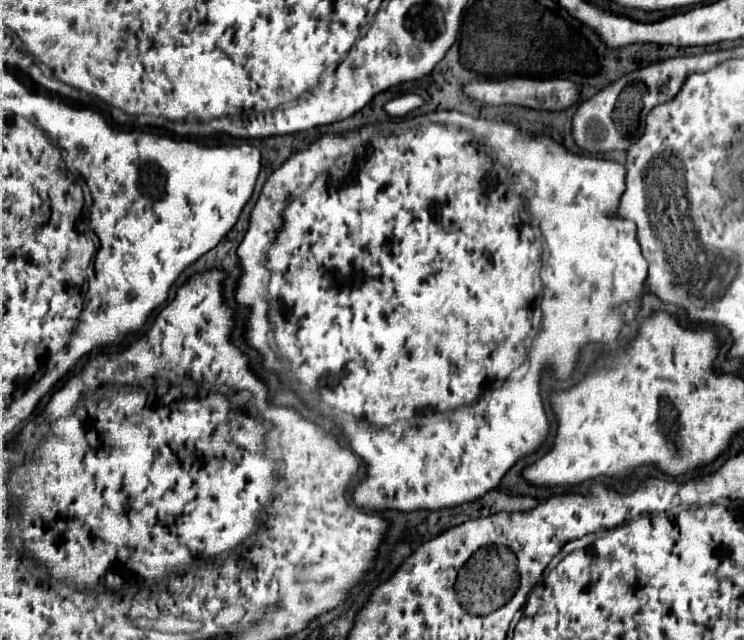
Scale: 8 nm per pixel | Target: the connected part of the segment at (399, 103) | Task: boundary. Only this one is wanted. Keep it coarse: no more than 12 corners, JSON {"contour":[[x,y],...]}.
{"contour":[[406,94],[384,104],[390,116],[420,108],[424,102],[418,94]]}

